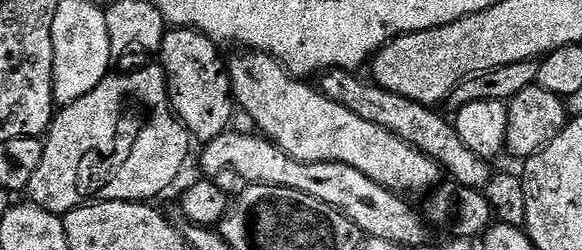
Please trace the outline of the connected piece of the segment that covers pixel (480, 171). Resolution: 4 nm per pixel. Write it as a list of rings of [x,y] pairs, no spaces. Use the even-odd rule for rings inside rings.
[[[330,68],[319,77],[318,90],[330,102],[338,102],[338,106],[346,106],[350,114],[358,114],[365,122],[374,122],[374,126],[382,126],[382,130],[390,130],[402,142],[414,146],[422,154],[439,164],[445,173],[448,172],[455,183],[467,188],[484,189],[494,174],[494,168],[487,160],[483,160],[462,138],[458,138],[455,123],[451,119],[443,120],[435,107],[419,104],[410,98],[402,98],[402,94],[394,94],[367,79],[359,80],[355,71],[346,68]]]

